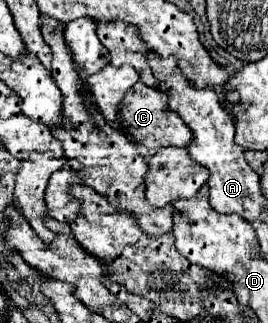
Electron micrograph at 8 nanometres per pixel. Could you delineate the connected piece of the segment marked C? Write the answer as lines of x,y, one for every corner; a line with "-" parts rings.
137,82
125,94
125,98
117,110
117,120
119,120
121,130
125,134
129,134
129,138
135,144
141,144
145,148
187,146
191,142
191,130
185,126
185,122
181,122
181,118
177,118
177,114
173,114
167,108
167,96
157,88
145,86
143,82

